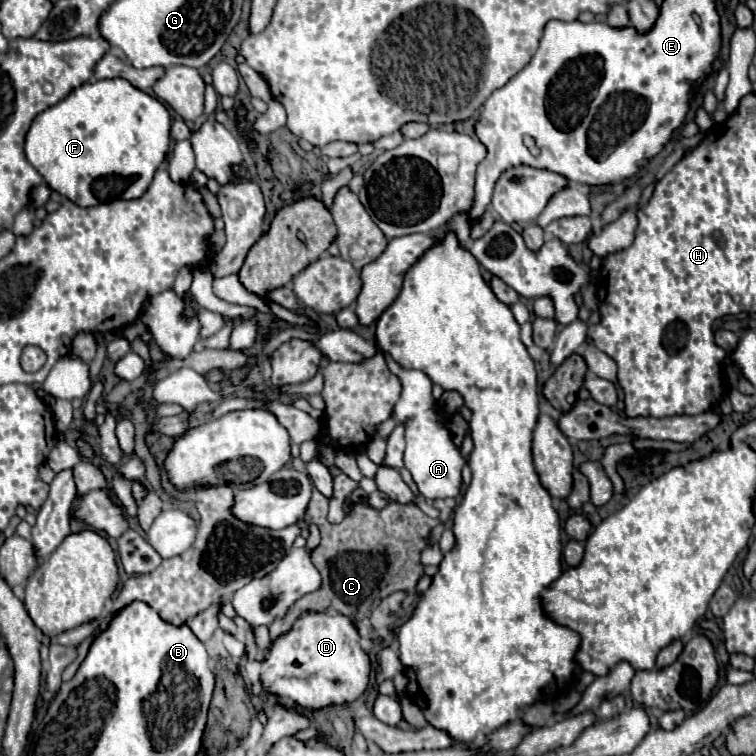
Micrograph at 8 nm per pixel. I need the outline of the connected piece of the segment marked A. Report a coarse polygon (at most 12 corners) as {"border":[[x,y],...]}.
{"border":[[416,369],[392,417],[406,425],[404,467],[426,499],[458,497],[466,459]]}

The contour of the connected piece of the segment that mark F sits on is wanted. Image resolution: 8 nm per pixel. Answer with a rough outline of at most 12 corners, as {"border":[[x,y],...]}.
{"border":[[126,79],[36,115],[26,157],[80,207],[140,197],[170,113]]}

